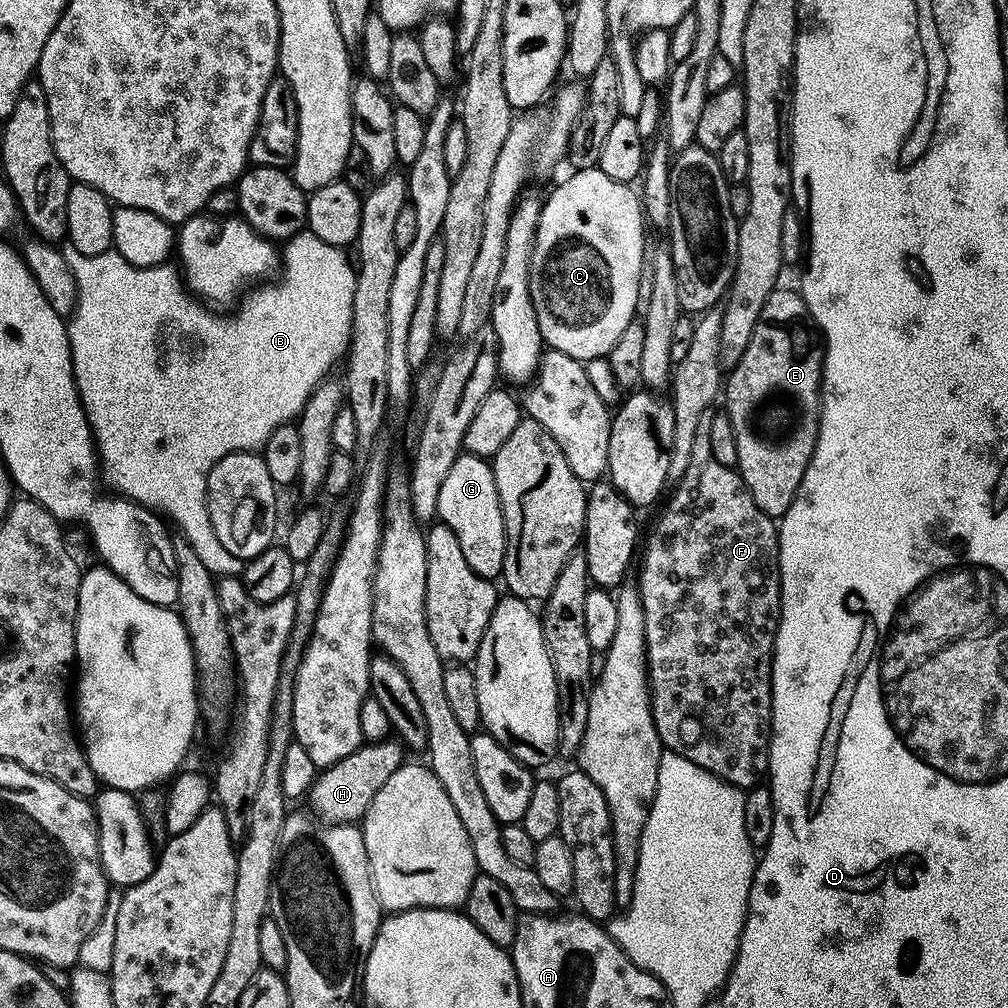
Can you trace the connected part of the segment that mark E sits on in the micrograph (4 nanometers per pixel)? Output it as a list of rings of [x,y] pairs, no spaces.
[[[777,286],[772,289],[772,293],[766,298],[762,306],[762,312],[758,322],[754,326],[754,334],[750,334],[750,342],[746,346],[740,361],[731,365],[729,374],[722,384],[722,400],[724,396],[723,411],[727,413],[729,422],[732,424],[733,442],[736,444],[736,463],[735,467],[744,479],[744,485],[748,487],[748,493],[754,498],[754,502],[763,510],[767,516],[773,518],[783,517],[784,511],[792,505],[793,498],[796,497],[798,486],[802,482],[804,472],[808,468],[808,463],[812,460],[812,451],[816,448],[816,435],[820,429],[820,377],[824,370],[824,350],[818,329],[808,314],[808,307],[804,297],[800,295],[795,287],[783,288]]]

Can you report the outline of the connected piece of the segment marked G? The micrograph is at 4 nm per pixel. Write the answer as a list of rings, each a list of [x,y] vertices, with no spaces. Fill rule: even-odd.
[[[461,454],[454,466],[450,466],[450,474],[446,474],[442,481],[442,490],[438,490],[436,516],[439,523],[454,530],[454,538],[458,538],[466,566],[470,566],[474,574],[490,581],[503,577],[506,534],[502,522],[502,506],[491,463],[485,457]]]

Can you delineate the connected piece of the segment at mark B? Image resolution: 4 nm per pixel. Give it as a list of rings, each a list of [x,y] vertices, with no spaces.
[[[307,230],[299,232],[283,245],[282,272],[284,268],[284,277],[277,284],[264,282],[245,291],[235,305],[236,316],[228,317],[215,316],[212,313],[215,311],[211,307],[205,306],[197,297],[191,295],[177,269],[175,272],[174,269],[168,268],[169,266],[139,268],[126,262],[126,258],[122,258],[122,254],[115,250],[93,256],[78,254],[71,250],[64,252],[66,262],[76,279],[76,306],[67,321],[68,341],[72,351],[72,375],[76,381],[76,391],[80,394],[80,405],[84,407],[84,413],[88,415],[88,426],[92,430],[92,439],[96,445],[98,468],[102,473],[103,483],[105,480],[116,491],[113,493],[149,510],[155,510],[169,521],[172,519],[177,524],[175,527],[178,532],[189,540],[190,546],[197,551],[198,558],[216,578],[240,576],[242,561],[234,558],[234,554],[230,554],[230,550],[222,546],[218,534],[214,534],[214,526],[210,526],[208,475],[218,461],[230,454],[256,452],[263,449],[264,443],[268,441],[270,434],[274,434],[277,426],[299,417],[308,396],[327,377],[324,375],[331,370],[332,363],[339,356],[341,359],[352,334],[352,303],[356,285],[356,270],[349,253],[348,256],[346,253],[344,248],[336,248],[332,244],[322,242],[322,238],[318,238],[312,232]]]

